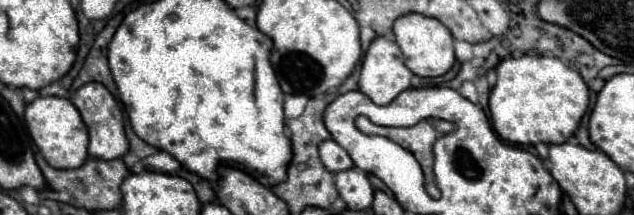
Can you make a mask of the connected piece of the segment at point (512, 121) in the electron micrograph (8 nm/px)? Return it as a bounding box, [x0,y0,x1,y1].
[488,56,588,144]

